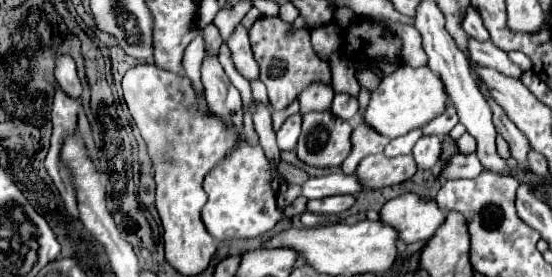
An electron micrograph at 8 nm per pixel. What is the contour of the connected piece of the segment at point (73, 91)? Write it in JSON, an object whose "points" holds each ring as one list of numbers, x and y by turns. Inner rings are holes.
{"points":[[59,53,55,59,55,79,59,87,73,99,81,97,81,81,77,77,77,67,71,55]]}

